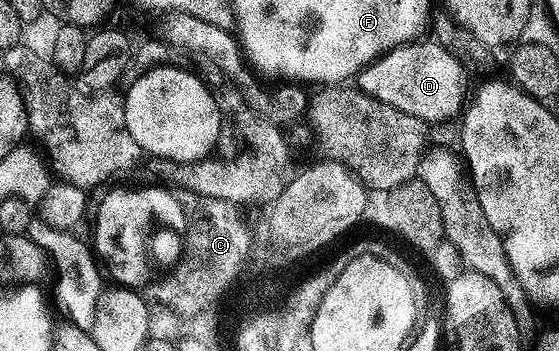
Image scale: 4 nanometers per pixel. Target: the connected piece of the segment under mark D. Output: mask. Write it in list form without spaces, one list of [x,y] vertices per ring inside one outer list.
[[[416,40],[393,48],[357,75],[358,89],[381,100],[381,104],[397,108],[397,112],[409,112],[409,116],[417,116],[417,120],[428,124],[447,122],[462,115],[469,98],[467,81],[468,75],[461,64],[433,40]]]

